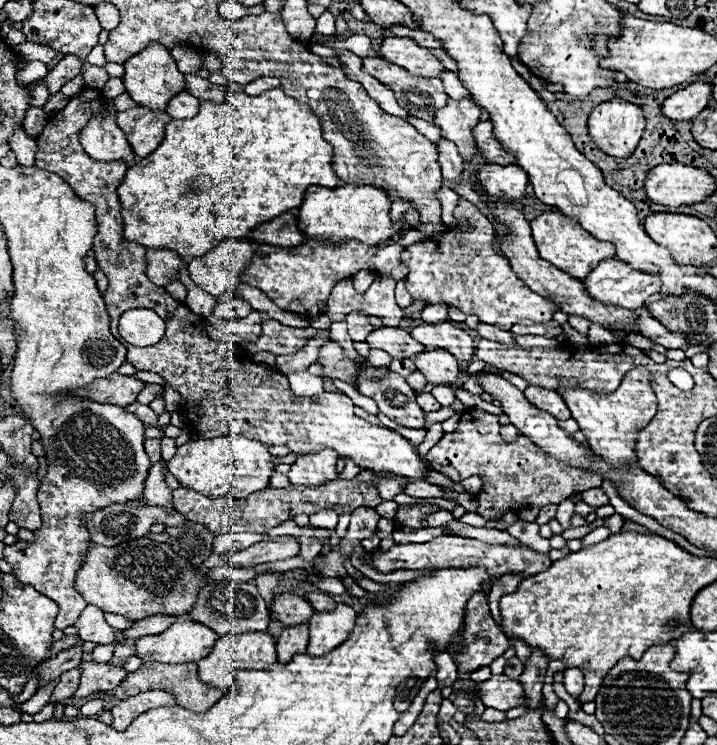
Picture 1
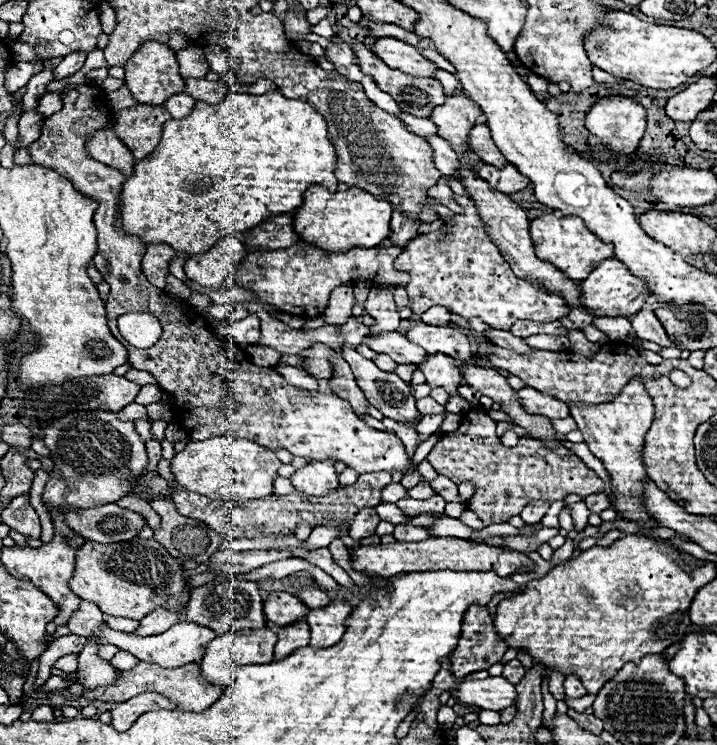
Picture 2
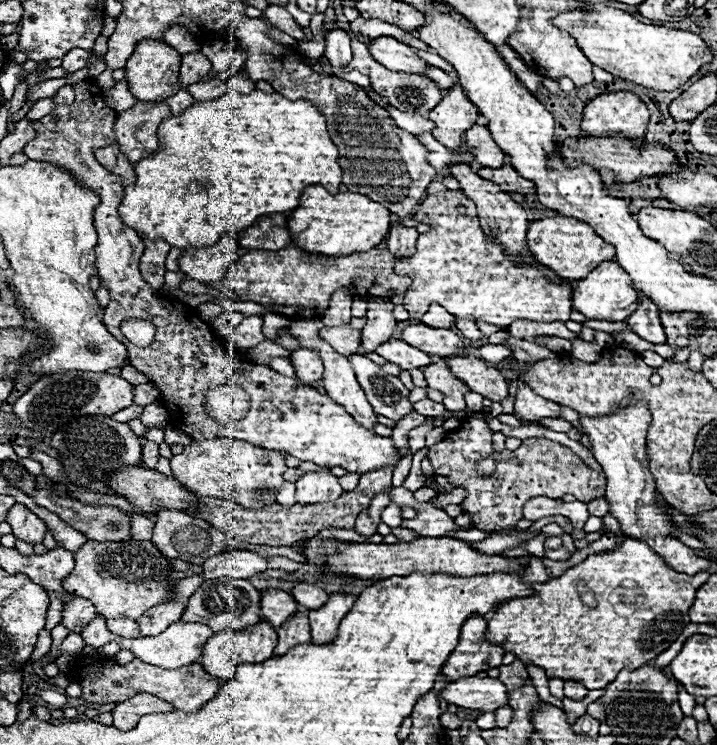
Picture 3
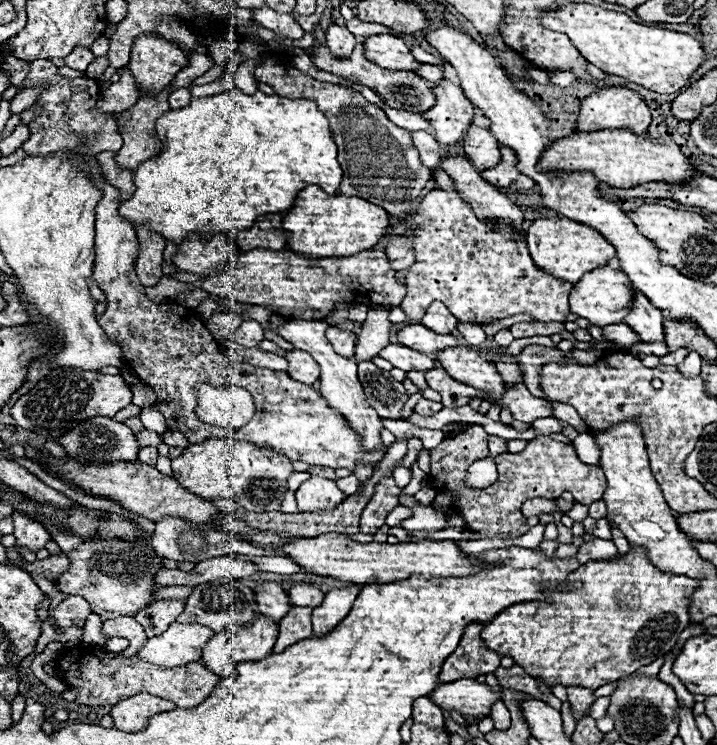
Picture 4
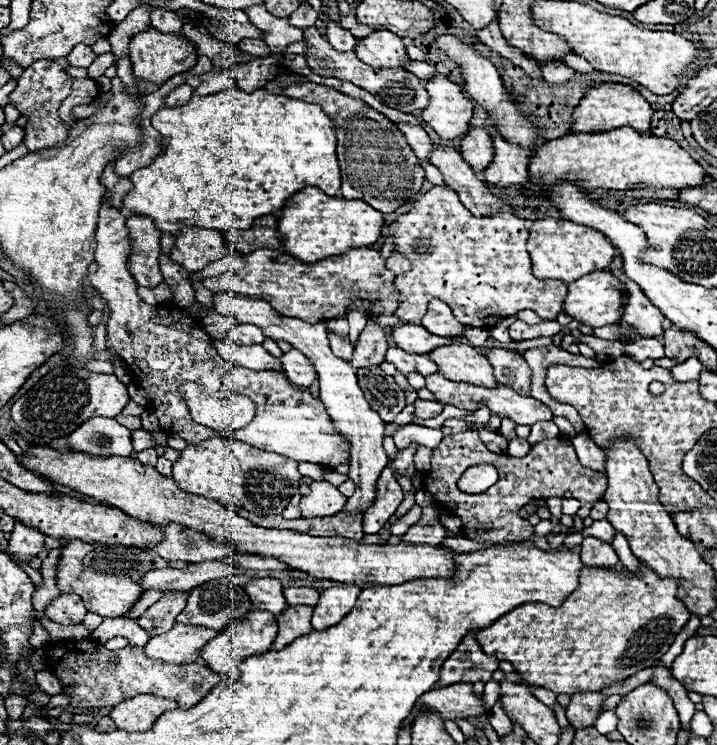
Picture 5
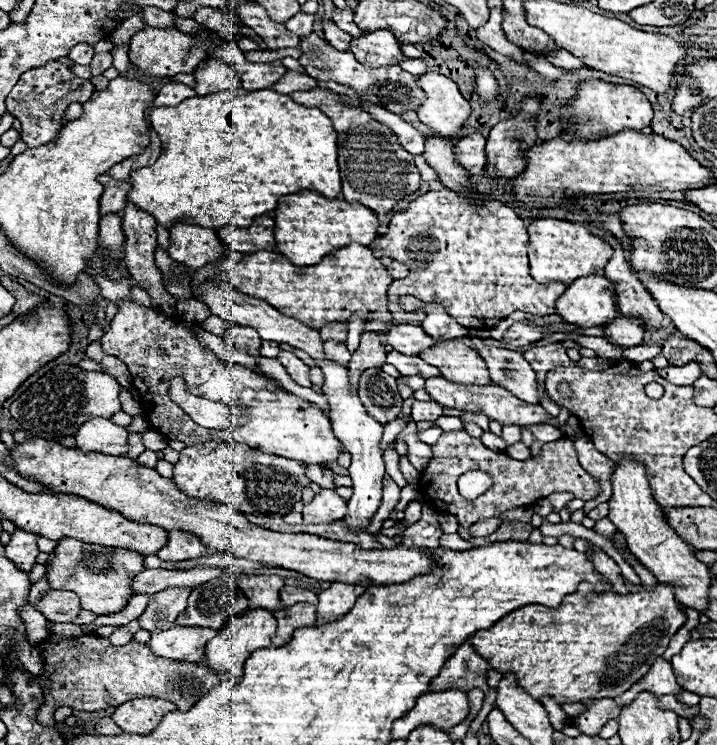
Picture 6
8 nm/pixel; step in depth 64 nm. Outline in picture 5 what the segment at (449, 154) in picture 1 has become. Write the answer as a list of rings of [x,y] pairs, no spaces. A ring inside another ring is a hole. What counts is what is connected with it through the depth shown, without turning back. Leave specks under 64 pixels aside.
[[[398,124],[398,126],[400,130],[404,130],[404,136],[408,144],[412,146],[412,150],[416,150],[416,156],[424,162],[430,162],[430,152],[434,150],[434,142],[426,134],[426,130],[418,126],[410,126],[410,124]]]

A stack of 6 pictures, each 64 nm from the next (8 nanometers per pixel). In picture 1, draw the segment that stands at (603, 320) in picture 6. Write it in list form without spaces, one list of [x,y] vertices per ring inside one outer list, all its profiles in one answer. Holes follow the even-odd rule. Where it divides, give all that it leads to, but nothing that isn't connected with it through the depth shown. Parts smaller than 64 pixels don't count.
[[[616,258],[600,262],[584,284],[588,286],[588,294],[598,302],[628,306],[630,310],[644,306],[648,296],[658,294],[662,286],[658,274],[634,270],[630,264]]]

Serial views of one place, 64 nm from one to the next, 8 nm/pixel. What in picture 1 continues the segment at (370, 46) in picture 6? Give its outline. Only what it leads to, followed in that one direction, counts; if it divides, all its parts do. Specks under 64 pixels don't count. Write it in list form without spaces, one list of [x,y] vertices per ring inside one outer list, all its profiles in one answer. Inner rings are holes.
[[[406,36],[384,38],[378,54],[390,64],[406,68],[410,74],[440,76],[444,70],[442,62],[434,54],[430,54],[430,48],[424,48]]]

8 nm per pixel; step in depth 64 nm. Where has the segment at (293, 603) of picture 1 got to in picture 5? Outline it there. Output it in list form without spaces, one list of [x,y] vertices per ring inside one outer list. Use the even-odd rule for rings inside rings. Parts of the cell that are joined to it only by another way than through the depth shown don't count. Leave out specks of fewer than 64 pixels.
[[[260,578],[260,580],[252,580],[244,586],[252,598],[252,604],[258,610],[264,612],[272,612],[274,616],[280,616],[288,604],[286,598],[282,594],[282,584],[274,578]]]

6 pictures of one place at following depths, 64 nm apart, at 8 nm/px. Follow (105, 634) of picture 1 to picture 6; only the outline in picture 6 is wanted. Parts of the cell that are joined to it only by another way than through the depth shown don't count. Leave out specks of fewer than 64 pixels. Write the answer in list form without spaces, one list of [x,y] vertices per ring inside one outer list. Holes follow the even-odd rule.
[[[52,590],[36,606],[50,622],[74,622],[80,614],[80,598],[74,592]]]

